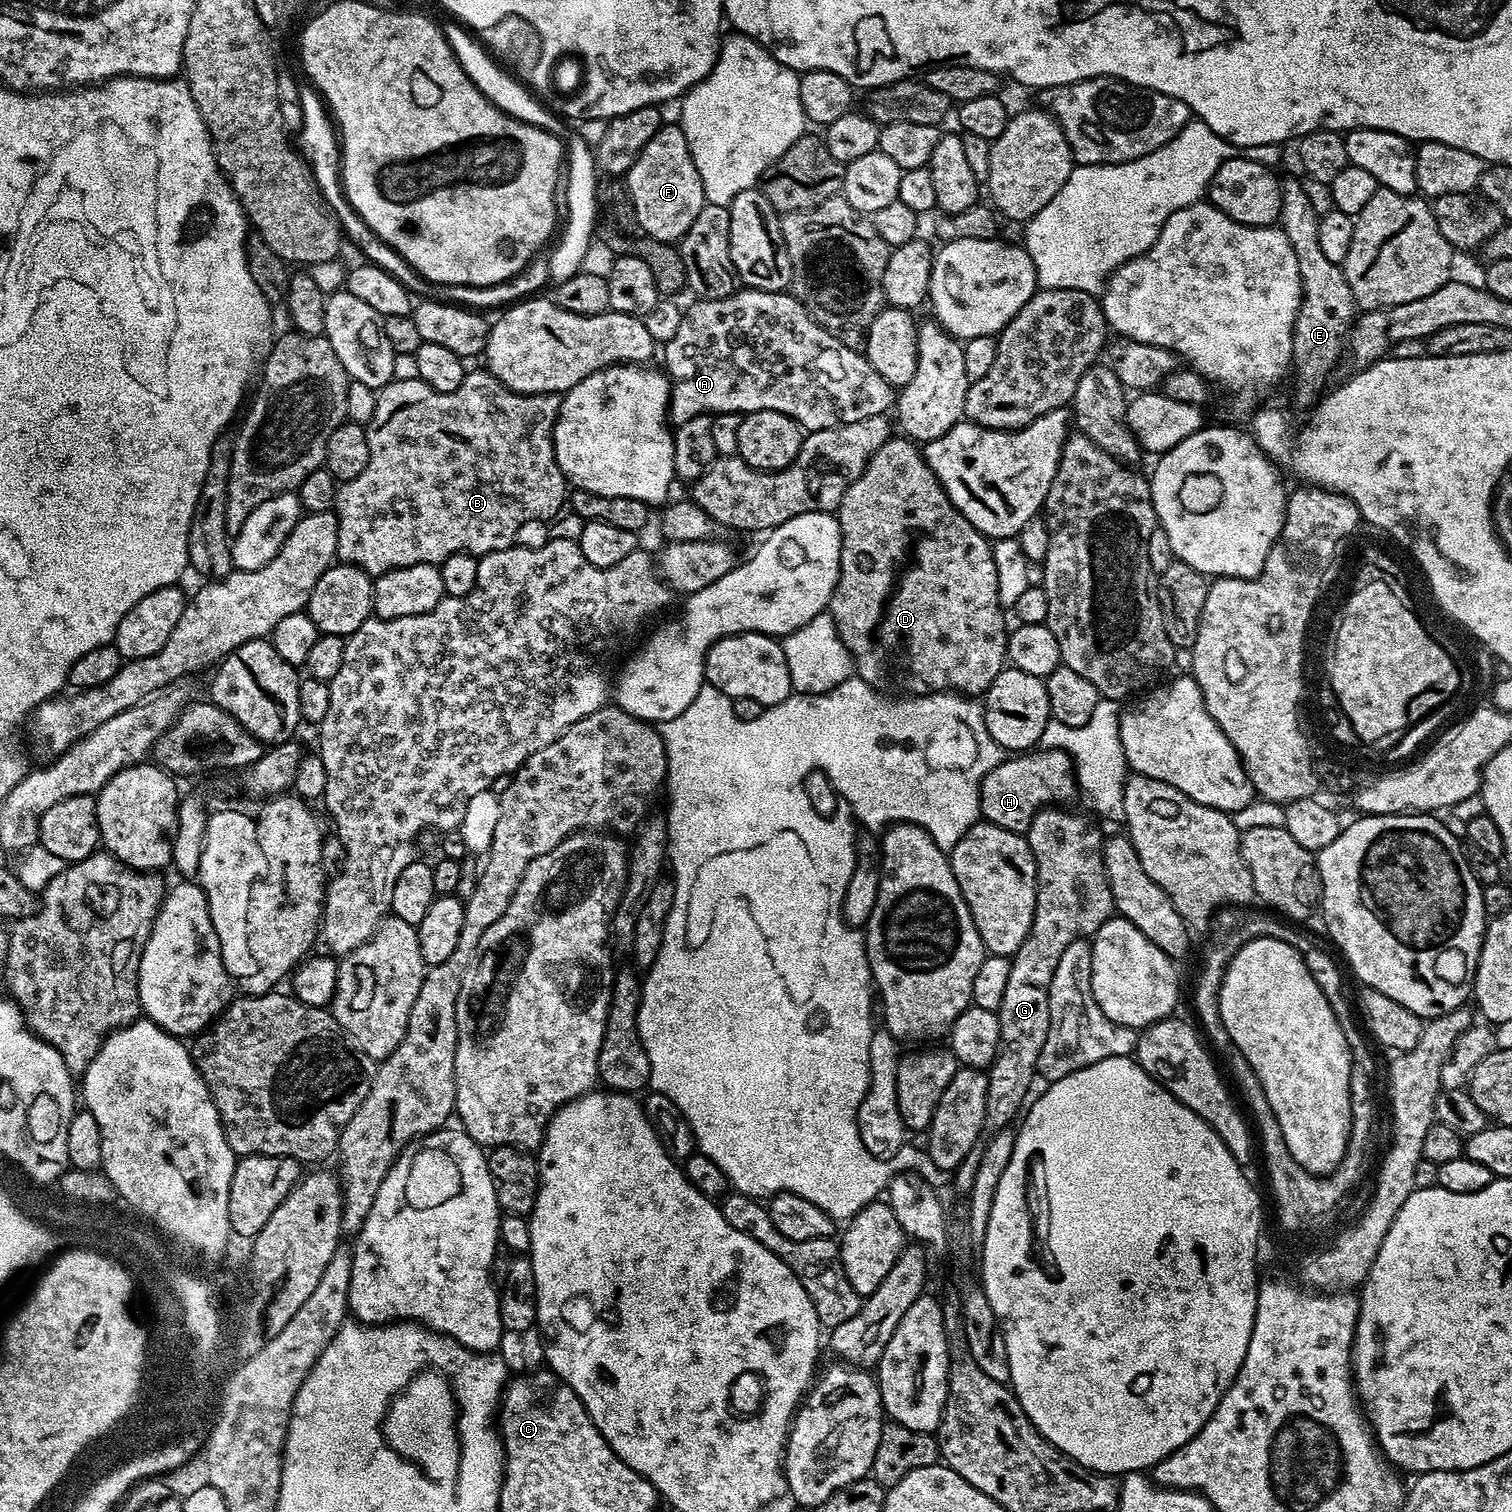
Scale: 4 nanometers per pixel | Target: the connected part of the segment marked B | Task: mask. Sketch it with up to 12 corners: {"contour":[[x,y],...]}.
{"contour":[[379,389],[336,490],[373,578],[559,517],[561,397]]}

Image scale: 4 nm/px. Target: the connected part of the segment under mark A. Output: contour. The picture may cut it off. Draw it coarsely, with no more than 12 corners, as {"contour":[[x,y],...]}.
{"contour":[[795,296],[693,299],[668,418],[778,410],[805,433],[894,389]]}

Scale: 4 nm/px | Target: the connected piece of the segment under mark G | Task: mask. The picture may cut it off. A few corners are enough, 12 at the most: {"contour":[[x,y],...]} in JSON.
{"contour":[[1063,807],[1026,833],[1034,922],[1011,957],[980,1140],[1037,1079],[1050,982],[1114,915],[1105,833]]}

